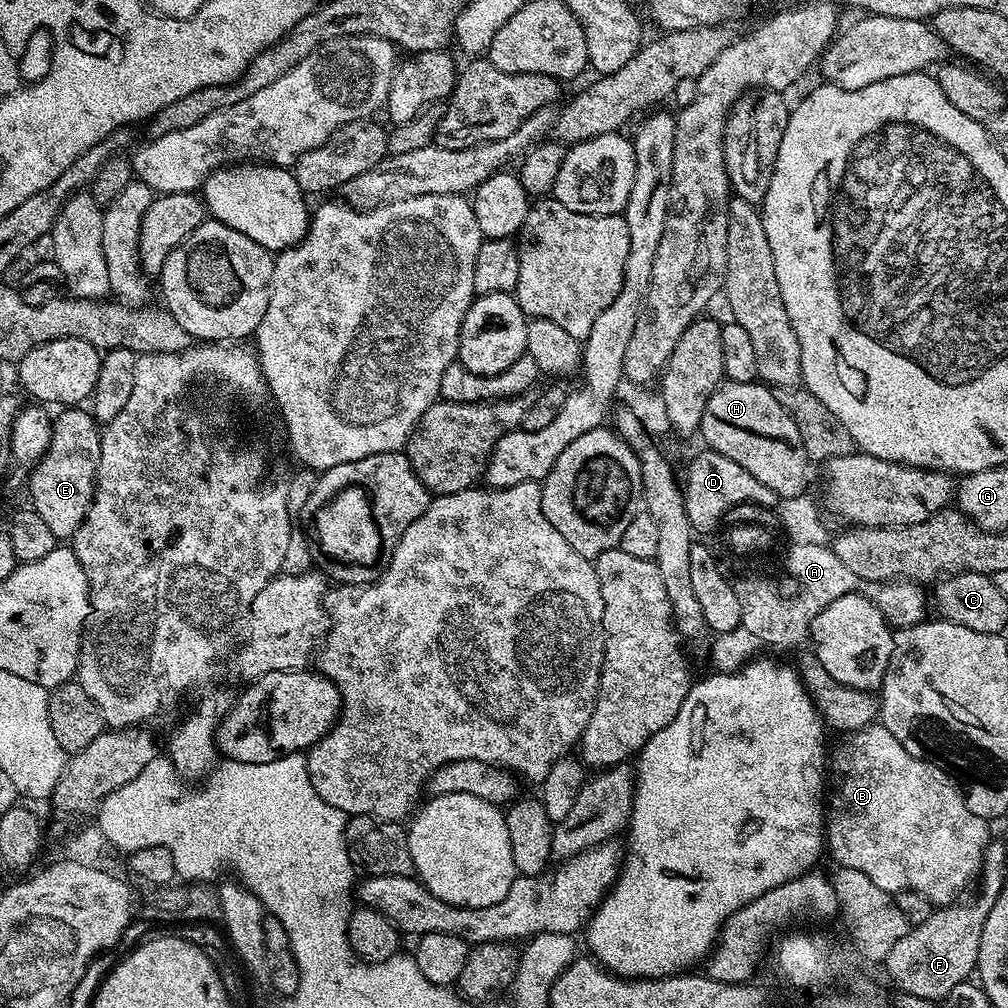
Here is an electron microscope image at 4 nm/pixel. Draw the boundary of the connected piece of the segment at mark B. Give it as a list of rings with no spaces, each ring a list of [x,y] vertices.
[[[877,722],[870,725],[869,728],[847,733],[841,740],[844,741],[833,752],[832,749],[830,752],[830,791],[826,796],[826,848],[829,853],[832,851],[833,858],[837,860],[835,863],[841,868],[862,871],[874,882],[875,886],[880,886],[882,890],[891,894],[918,892],[921,896],[926,897],[933,906],[953,903],[961,895],[959,892],[972,879],[973,883],[980,876],[980,867],[984,864],[984,848],[990,842],[989,821],[978,818],[978,814],[970,814],[961,789],[959,792],[948,777],[943,776],[940,772],[935,772],[935,770],[940,770],[933,767],[929,761],[914,759],[902,746],[902,742],[898,742],[898,738],[894,738],[894,734],[890,734],[890,730],[886,730],[883,724]]]

